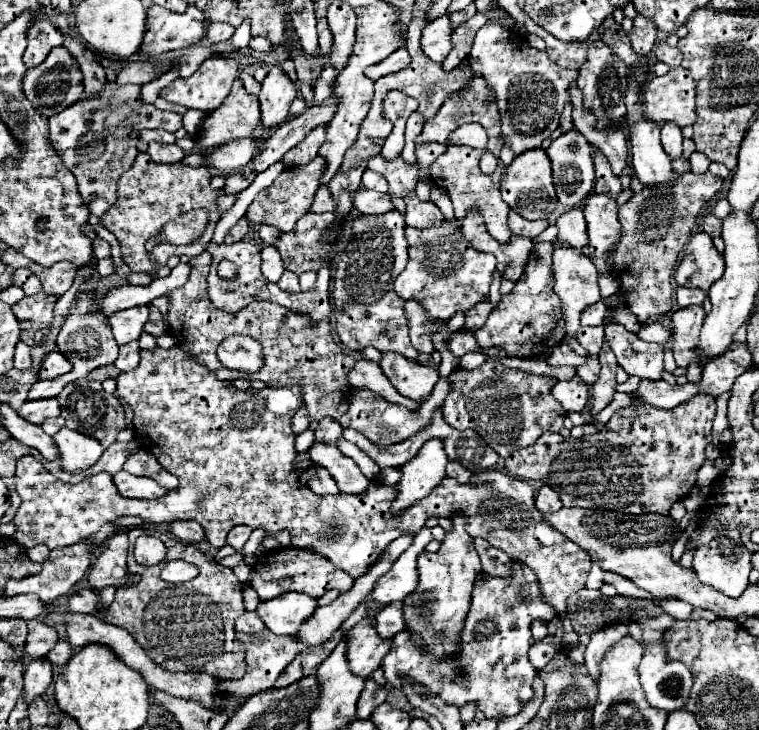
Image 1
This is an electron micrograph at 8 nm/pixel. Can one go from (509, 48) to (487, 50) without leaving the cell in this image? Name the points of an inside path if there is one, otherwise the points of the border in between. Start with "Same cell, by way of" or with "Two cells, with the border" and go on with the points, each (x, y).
Same cell, by way of (498, 48)

